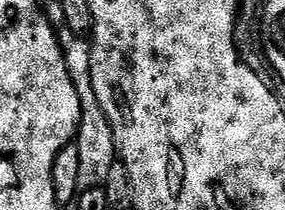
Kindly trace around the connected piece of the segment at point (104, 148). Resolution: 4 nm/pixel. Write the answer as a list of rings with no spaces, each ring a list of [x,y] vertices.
[[[66,29],[60,30],[58,36],[59,48],[65,57],[65,69],[77,89],[77,97],[81,97],[81,121],[73,141],[77,145],[77,185],[80,191],[88,191],[94,187],[103,187],[111,175],[111,170],[117,167],[115,138],[111,122],[105,117],[105,109],[101,109],[101,101],[97,101],[97,93],[93,93],[90,42],[84,36]]]

